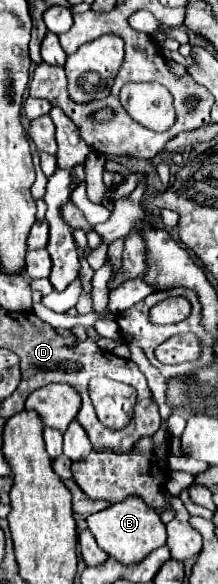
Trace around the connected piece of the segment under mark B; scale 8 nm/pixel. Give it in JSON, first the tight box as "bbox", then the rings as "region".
{"bbox":[87,499,165,565],"region":[[[125,499],[121,503],[113,503],[107,509],[93,513],[87,517],[87,527],[93,533],[93,537],[97,539],[97,545],[115,561],[123,563],[123,565],[135,565],[139,561],[143,561],[151,551],[159,549],[165,545],[165,525],[159,519],[159,515],[155,515],[155,511],[151,507],[147,507],[141,499]]]}

